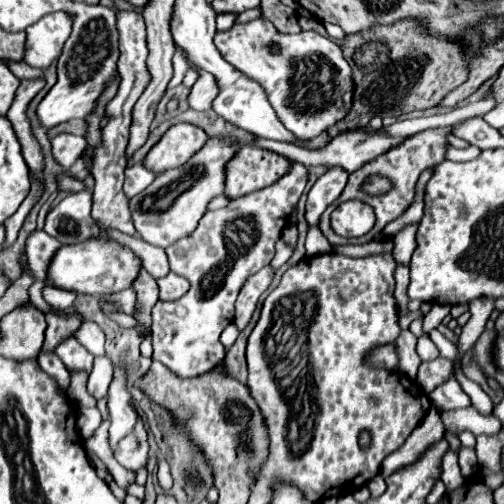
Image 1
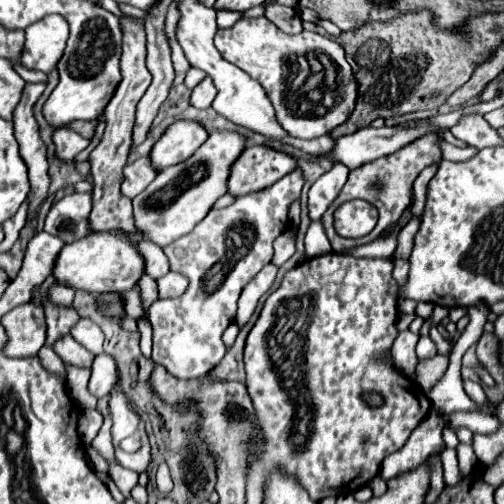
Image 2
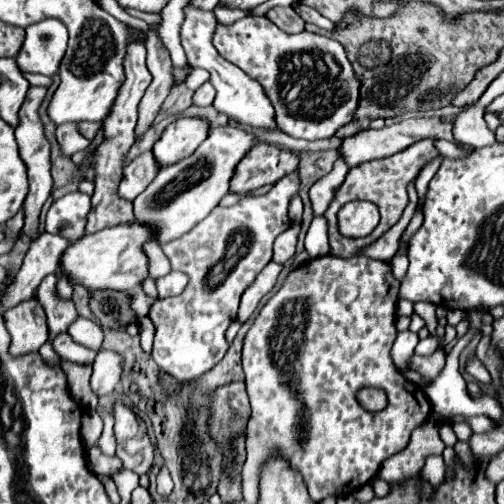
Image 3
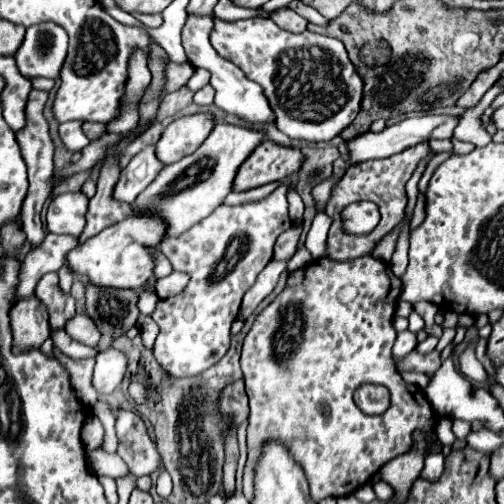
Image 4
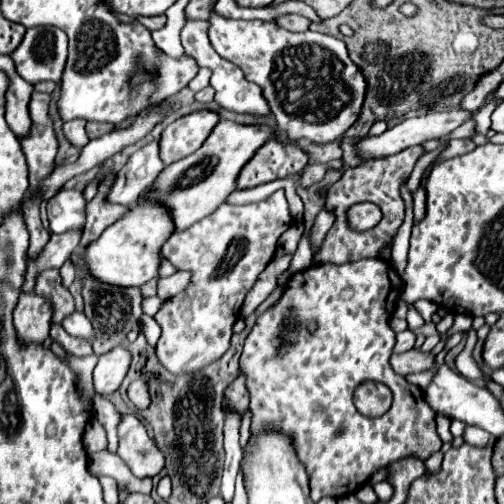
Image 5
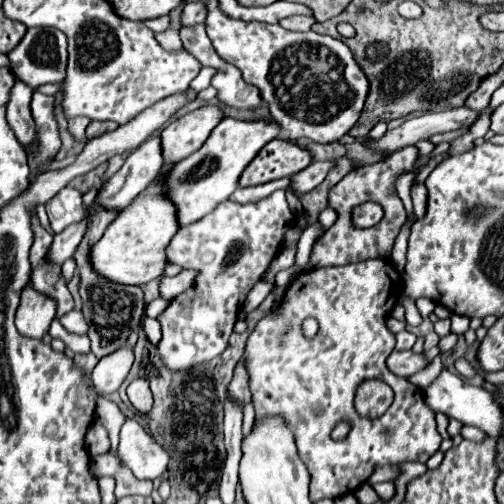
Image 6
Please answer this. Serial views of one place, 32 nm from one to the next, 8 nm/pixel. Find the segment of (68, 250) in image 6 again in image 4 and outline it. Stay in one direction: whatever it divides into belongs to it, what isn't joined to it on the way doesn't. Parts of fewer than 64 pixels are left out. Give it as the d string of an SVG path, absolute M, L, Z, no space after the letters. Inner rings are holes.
M46 234L44 240L38 246L34 246L22 262L22 270L18 276L18 286L14 288L12 304L16 304L16 300L34 296L34 288L40 282L40 276L48 272L58 272L64 266L64 258L68 250L72 250L76 244L78 240L72 236Z

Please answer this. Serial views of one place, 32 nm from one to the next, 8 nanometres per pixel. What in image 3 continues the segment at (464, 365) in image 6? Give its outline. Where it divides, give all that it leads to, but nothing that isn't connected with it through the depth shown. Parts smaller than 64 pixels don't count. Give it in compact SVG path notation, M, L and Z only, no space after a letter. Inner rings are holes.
M473 356L466 365L466 371L472 375L479 383L491 384L492 379L489 372L481 364L481 362Z

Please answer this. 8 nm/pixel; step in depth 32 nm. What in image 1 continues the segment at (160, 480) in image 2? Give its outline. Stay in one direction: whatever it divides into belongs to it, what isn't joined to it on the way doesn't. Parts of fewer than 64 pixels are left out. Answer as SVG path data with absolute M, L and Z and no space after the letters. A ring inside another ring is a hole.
M165 459L158 462L157 478L164 492L168 492L173 485L173 478L170 472L170 467Z

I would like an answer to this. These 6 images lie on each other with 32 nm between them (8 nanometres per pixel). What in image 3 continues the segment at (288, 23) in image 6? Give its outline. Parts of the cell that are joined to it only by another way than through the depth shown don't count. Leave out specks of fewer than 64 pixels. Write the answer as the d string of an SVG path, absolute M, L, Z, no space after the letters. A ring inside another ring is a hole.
M270 8L268 10L268 20L272 20L280 30L288 34L298 34L304 30L304 20L294 12L294 8Z

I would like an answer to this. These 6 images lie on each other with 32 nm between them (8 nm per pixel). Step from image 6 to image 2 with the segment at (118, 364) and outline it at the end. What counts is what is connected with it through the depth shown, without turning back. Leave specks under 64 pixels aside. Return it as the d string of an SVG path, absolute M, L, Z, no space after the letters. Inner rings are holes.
M98 354L92 364L92 376L88 382L88 390L96 398L108 396L116 380L118 380L118 368L116 368L114 358L110 354Z

